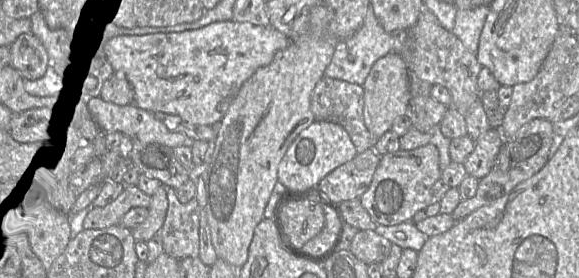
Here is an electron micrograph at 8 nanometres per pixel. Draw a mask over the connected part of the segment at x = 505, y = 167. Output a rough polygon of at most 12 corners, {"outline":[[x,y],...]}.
{"outline":[[541,118],[505,139],[459,221],[508,194],[549,160],[553,123]]}

